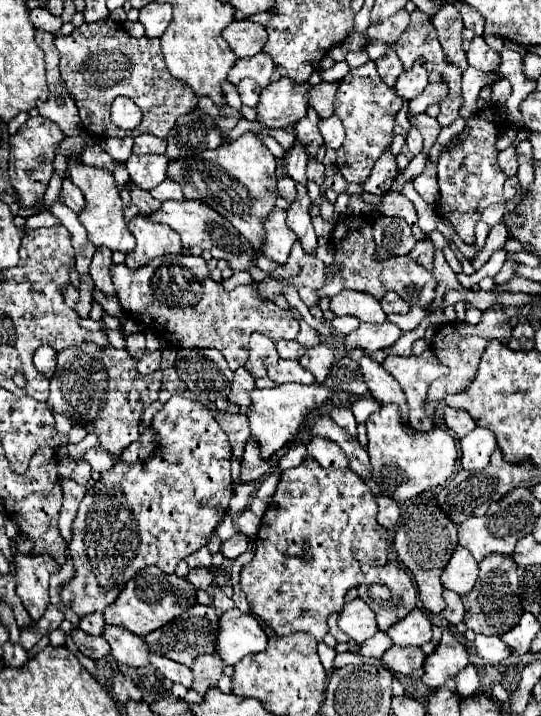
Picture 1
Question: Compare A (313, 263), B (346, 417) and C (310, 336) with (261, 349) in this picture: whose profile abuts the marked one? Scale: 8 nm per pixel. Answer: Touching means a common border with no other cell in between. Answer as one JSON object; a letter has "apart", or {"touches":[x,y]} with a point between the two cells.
{"A":"apart","B":"apart","C":"apart"}

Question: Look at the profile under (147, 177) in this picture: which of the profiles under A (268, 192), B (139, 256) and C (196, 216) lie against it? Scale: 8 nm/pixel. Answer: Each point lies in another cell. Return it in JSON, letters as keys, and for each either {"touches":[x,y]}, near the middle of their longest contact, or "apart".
{"A":{"touches":[165,168]},"B":"apart","C":"apart"}

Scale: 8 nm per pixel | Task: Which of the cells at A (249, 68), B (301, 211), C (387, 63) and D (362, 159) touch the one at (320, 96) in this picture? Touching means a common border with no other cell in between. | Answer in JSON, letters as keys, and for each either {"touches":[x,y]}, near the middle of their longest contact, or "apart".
{"A":"apart","B":"apart","C":"apart","D":{"touches":[334,98]}}

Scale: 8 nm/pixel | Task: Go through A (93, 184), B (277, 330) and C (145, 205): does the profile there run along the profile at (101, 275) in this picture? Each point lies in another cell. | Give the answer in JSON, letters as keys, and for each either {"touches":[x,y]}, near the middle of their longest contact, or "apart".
{"A":{"touches":[106,246]},"B":{"touches":[111,278]},"C":"apart"}

